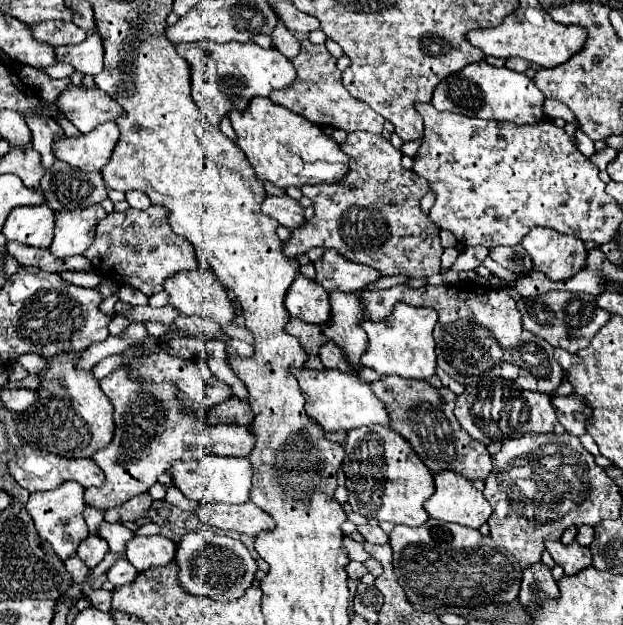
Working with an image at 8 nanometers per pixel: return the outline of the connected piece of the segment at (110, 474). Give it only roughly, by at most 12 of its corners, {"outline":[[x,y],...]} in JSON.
{"outline":[[101,379],[115,437],[91,459],[101,511],[147,493],[171,461],[249,457],[255,435],[203,425],[173,385]]}

